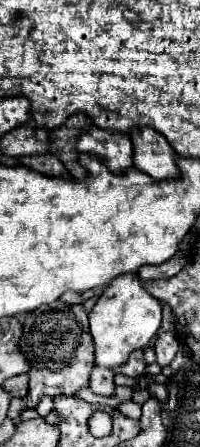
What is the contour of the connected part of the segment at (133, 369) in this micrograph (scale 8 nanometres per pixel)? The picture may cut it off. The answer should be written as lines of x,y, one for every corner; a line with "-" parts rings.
142,349
138,351
132,351
126,359
126,363
122,363
120,367
114,367
114,373
122,373
122,375
128,375
128,377
138,377
142,375
146,369
146,363
144,363
144,355
142,355

